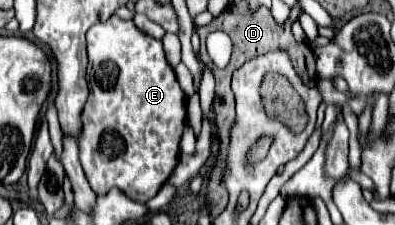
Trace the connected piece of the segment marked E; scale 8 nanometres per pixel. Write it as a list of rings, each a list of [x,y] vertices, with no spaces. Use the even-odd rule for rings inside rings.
[[[112,16],[110,20],[106,22],[98,22],[94,24],[88,34],[88,72],[86,72],[86,80],[88,80],[88,90],[90,90],[90,96],[88,96],[88,102],[84,106],[84,112],[82,112],[82,122],[84,122],[84,132],[78,140],[78,146],[80,146],[80,162],[82,162],[82,168],[86,172],[86,178],[92,186],[92,190],[96,194],[108,194],[108,190],[112,188],[120,188],[122,192],[126,192],[126,196],[130,196],[132,200],[136,202],[148,202],[150,198],[154,198],[158,194],[158,190],[166,184],[166,180],[172,176],[172,172],[176,170],[178,162],[180,162],[180,140],[182,140],[182,132],[184,132],[184,126],[186,126],[186,96],[176,80],[176,74],[174,74],[174,68],[168,64],[166,56],[164,56],[164,48],[162,48],[162,42],[148,36],[146,32],[138,30],[134,26],[132,20],[122,20],[118,16]]]

